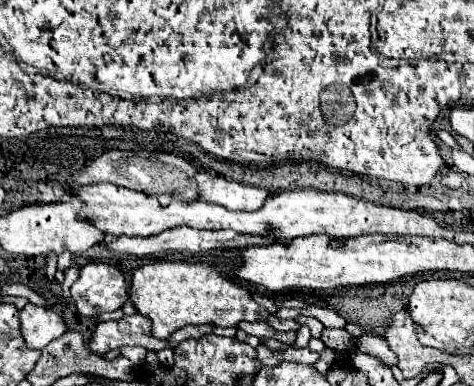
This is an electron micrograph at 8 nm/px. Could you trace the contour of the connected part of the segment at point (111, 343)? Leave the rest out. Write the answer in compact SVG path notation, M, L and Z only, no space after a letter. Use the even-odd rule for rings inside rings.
M139 313L131 317L123 317L119 321L105 321L95 325L91 333L91 341L89 341L89 349L93 353L105 355L113 349L121 349L123 345L141 345L149 351L175 347L167 339L155 339L149 333L149 319L141 317Z

